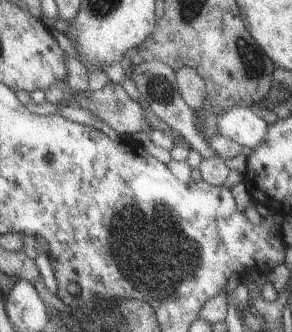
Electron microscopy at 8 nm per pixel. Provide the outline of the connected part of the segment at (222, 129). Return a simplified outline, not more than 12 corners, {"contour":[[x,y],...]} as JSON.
{"contour":[[250,108],[216,117],[216,135],[251,150],[268,125]]}

